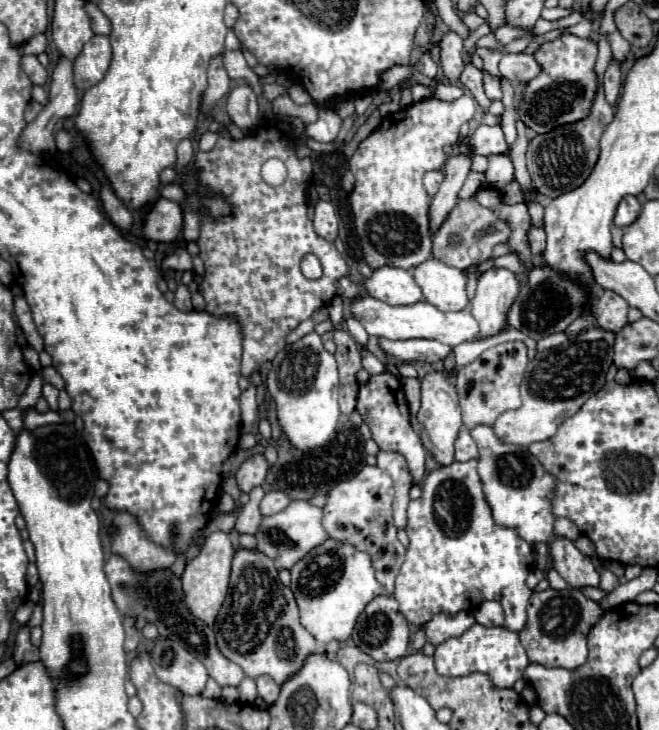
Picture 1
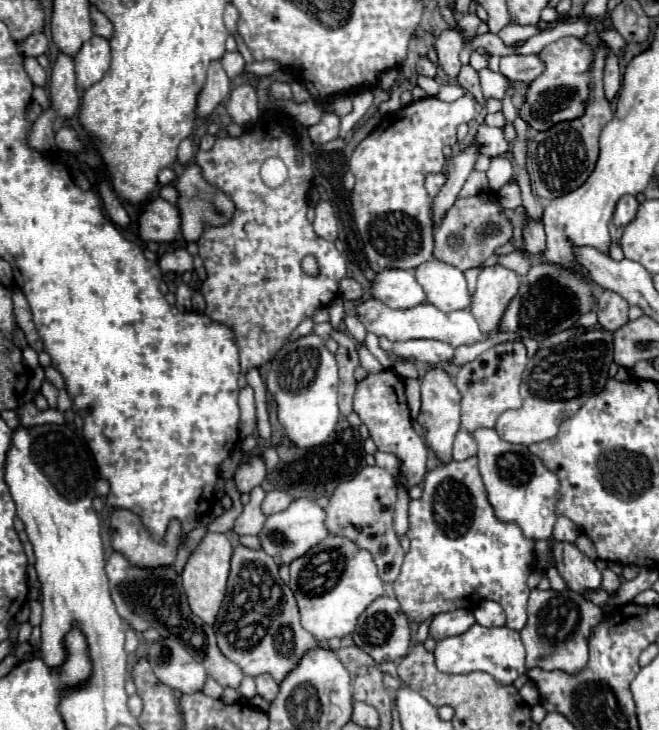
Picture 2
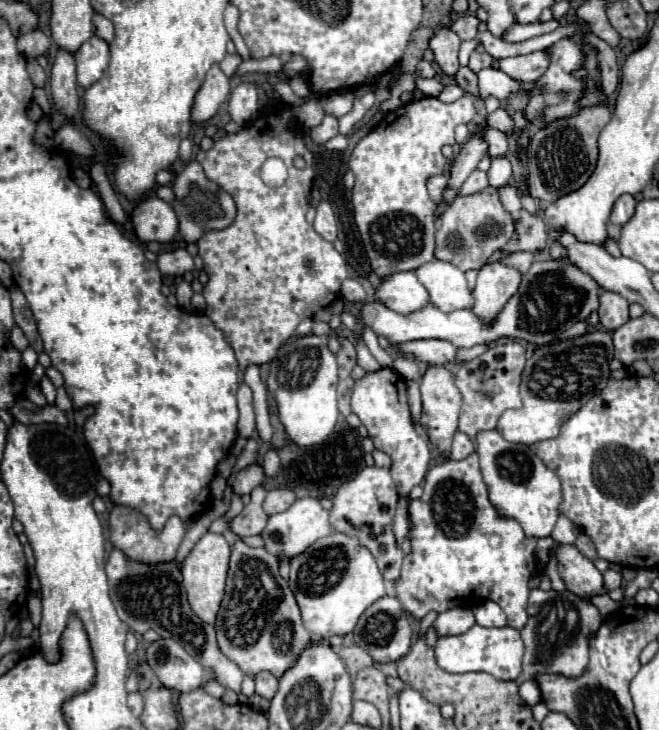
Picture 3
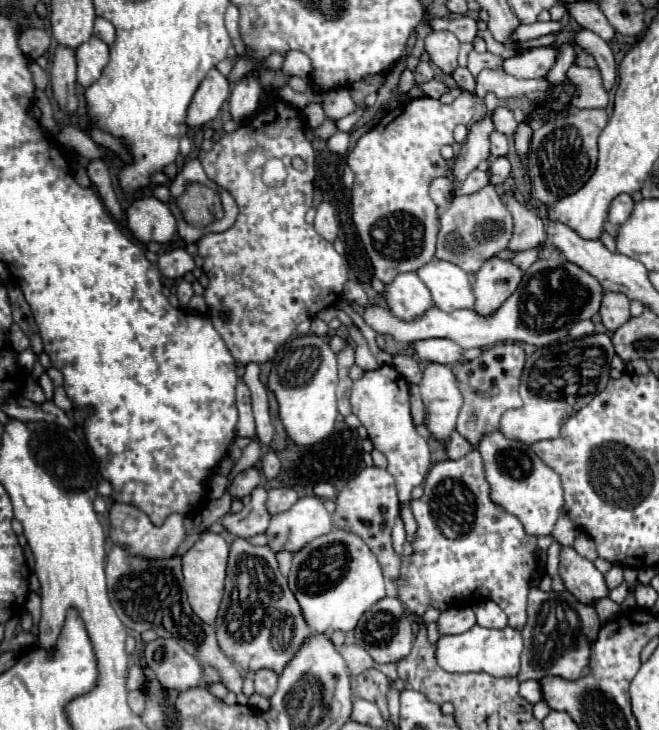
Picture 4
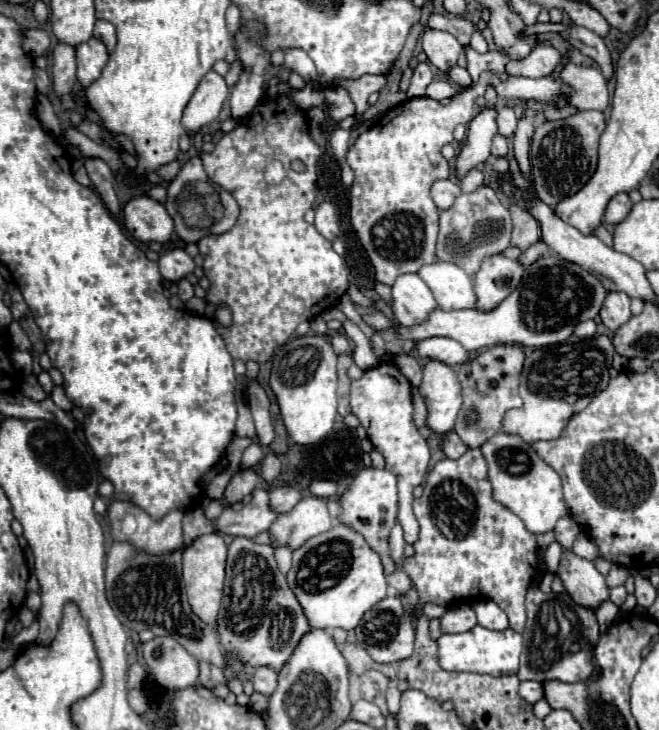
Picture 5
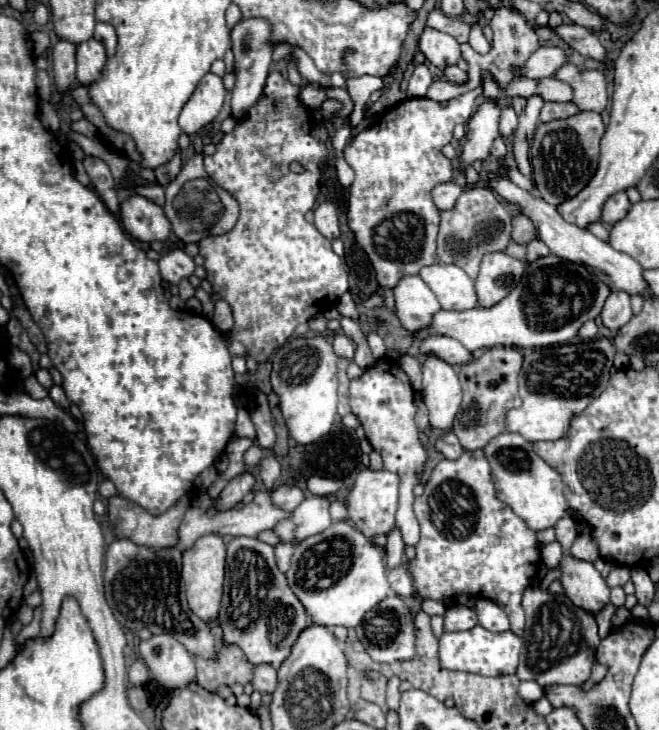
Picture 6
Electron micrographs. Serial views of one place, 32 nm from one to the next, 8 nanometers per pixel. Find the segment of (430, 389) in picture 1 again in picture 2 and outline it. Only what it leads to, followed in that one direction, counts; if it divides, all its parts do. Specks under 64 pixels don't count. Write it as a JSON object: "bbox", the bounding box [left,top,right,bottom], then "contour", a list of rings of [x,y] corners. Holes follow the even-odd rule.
{"bbox":[418,368,460,462],"contour":[[[432,368],[426,372],[422,382],[422,410],[418,416],[418,424],[426,430],[428,446],[436,452],[442,462],[452,460],[452,442],[460,428],[460,392],[452,380],[452,376],[442,368]]]}

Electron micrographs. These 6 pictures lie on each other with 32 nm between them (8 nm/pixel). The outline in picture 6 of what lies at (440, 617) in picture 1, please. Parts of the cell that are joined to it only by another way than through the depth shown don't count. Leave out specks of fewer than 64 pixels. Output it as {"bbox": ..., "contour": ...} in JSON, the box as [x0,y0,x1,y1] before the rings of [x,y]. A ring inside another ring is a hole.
{"bbox":[444,606,478,632],"contour":[[[450,606],[444,614],[444,630],[456,632],[456,630],[470,630],[478,624],[478,616],[466,608],[466,606]]]}

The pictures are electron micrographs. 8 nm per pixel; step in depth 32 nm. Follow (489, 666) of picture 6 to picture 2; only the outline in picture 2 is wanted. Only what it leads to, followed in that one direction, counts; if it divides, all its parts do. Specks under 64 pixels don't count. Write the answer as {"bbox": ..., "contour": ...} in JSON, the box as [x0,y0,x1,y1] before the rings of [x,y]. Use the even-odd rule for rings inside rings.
{"bbox":[434,624,524,684],"contour":[[[474,624],[468,632],[460,636],[442,638],[436,642],[434,658],[440,672],[468,674],[480,670],[480,672],[488,672],[490,676],[494,676],[496,682],[502,684],[512,684],[524,672],[524,644],[520,640],[520,632],[506,626],[484,628],[480,624]]]}

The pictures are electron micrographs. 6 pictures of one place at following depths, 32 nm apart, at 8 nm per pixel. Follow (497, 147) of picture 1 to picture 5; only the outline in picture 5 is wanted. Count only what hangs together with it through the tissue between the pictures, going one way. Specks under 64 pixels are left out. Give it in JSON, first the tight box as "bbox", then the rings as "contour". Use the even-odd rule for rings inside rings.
{"bbox":[492,134,508,158],"contour":[[[496,134],[492,140],[492,156],[500,158],[500,156],[506,156],[506,152],[508,152],[508,138]]]}

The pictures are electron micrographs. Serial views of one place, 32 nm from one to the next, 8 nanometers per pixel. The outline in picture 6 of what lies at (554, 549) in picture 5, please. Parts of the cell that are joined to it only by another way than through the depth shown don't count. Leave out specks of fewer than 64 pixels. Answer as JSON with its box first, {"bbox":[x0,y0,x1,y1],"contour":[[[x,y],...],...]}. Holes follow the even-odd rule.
{"bbox":[541,542,562,567],"contour":[[[550,542],[550,544],[542,546],[541,558],[546,567],[557,567],[560,563],[560,558],[562,558],[562,548],[560,548],[560,544]]]}

